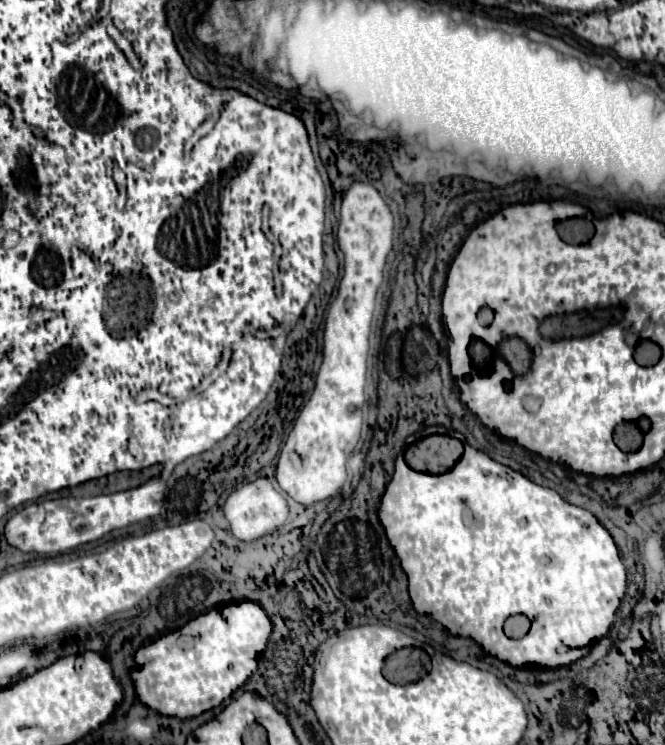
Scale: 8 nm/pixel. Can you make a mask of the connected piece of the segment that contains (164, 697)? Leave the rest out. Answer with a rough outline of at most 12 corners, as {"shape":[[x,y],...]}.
{"shape":[[212,608],[140,646],[132,682],[162,716],[220,706],[256,670],[272,622]]}

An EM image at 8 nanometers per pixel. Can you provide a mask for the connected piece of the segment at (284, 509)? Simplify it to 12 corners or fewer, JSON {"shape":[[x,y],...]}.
{"shape":[[266,478],[234,490],[224,514],[238,540],[284,524],[288,502]]}

